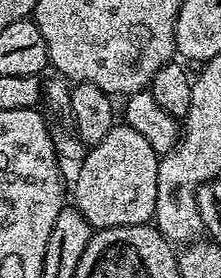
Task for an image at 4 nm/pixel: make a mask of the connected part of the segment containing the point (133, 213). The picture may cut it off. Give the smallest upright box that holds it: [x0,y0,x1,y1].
[74,122,159,230]

